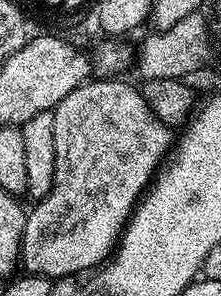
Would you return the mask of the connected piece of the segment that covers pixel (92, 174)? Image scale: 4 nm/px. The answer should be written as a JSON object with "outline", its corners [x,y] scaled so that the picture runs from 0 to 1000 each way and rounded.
{"outline":[[[566,264],[407,267],[398,277],[362,284],[321,318],[303,318],[303,331],[285,331],[285,345],[258,351],[235,385],[249,399],[249,615],[199,669],[163,679],[145,693],[140,713],[118,726],[113,787],[95,821],[95,892],[109,916],[131,926],[276,926],[290,919],[353,926],[348,919],[385,916],[398,922],[498,875],[534,811],[548,807],[552,784],[566,780],[566,760],[584,753],[584,736],[602,726],[620,679],[692,618],[692,601],[710,591],[729,557],[751,551],[756,530],[787,497],[792,459],[787,449],[765,449],[778,446],[769,422],[719,412],[719,399],[701,399],[701,385],[683,385],[683,358],[665,358],[633,294],[615,280],[579,284]]]}

